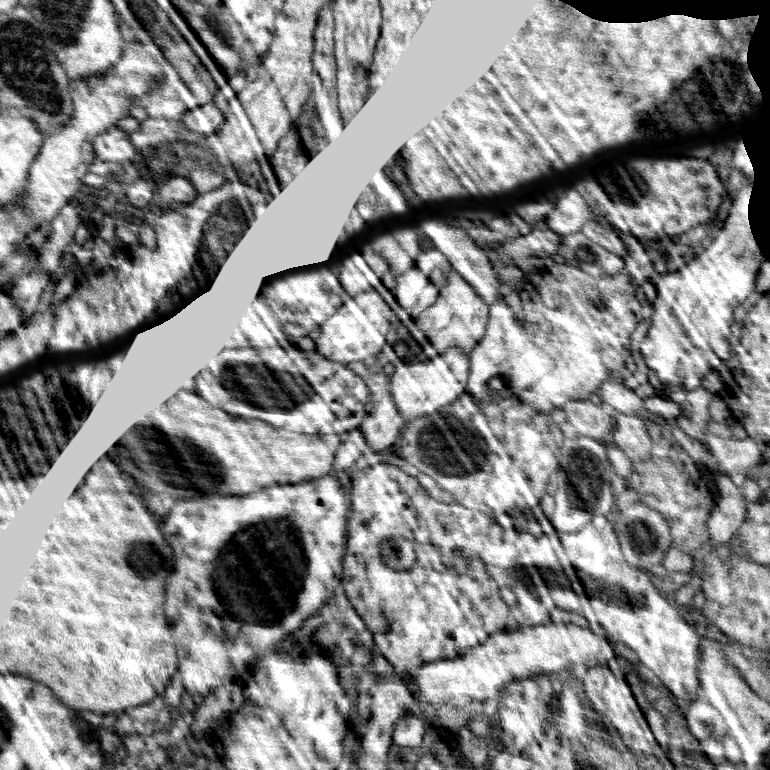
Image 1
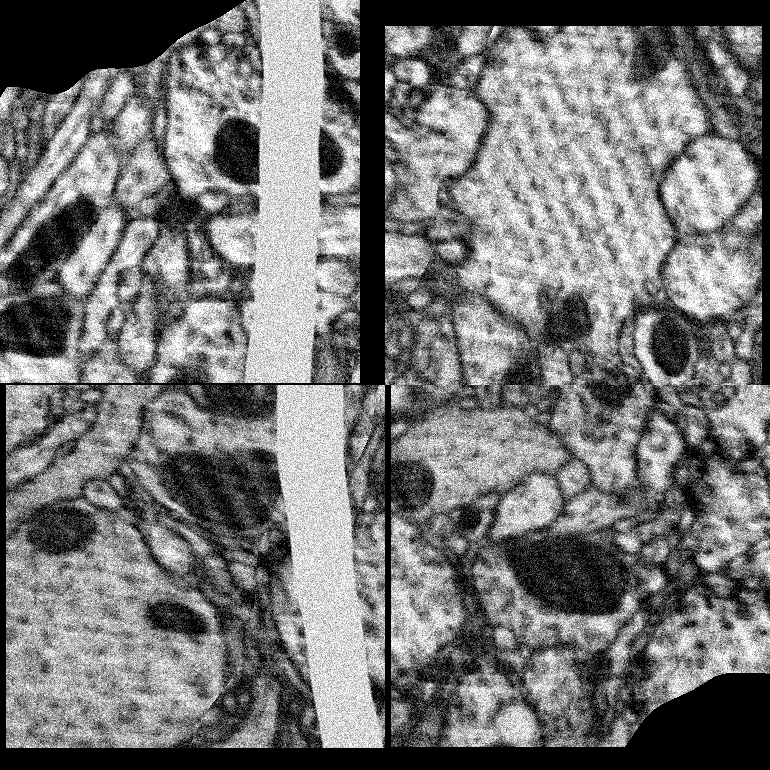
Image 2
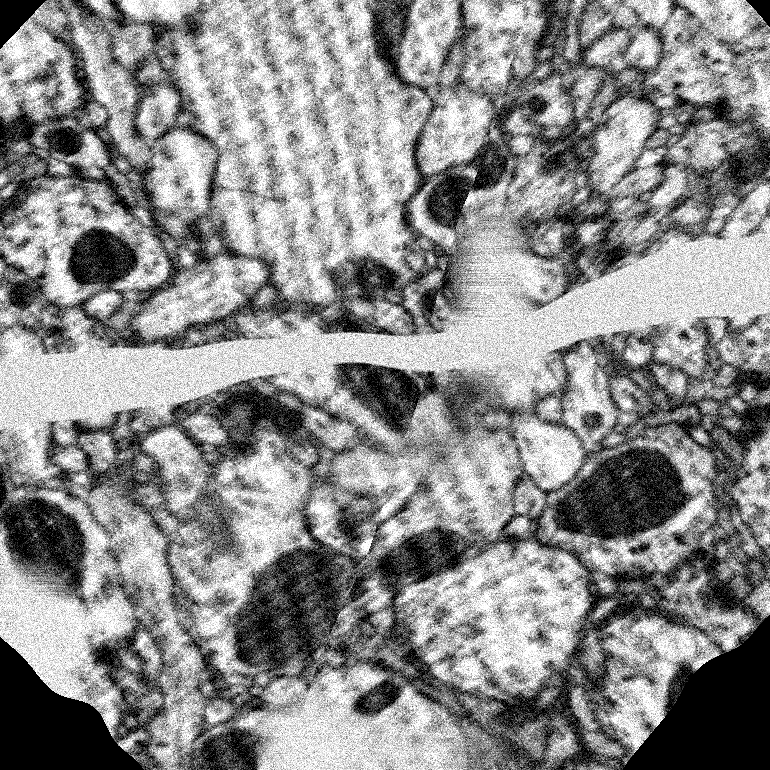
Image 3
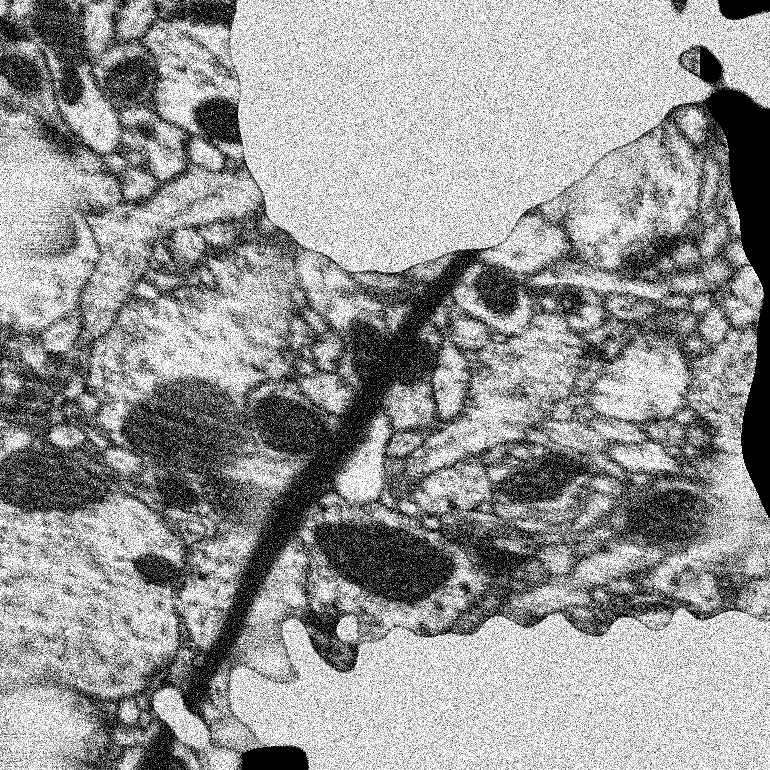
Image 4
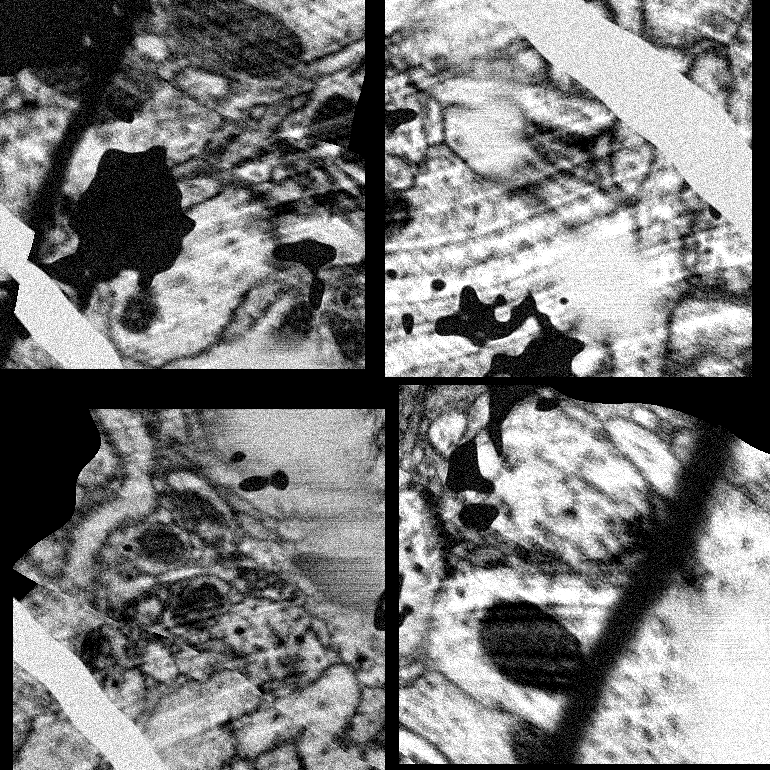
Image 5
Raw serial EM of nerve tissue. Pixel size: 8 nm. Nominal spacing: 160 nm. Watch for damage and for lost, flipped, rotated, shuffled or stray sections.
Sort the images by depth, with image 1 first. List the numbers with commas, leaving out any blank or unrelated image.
1, 5, 4, 3, 2

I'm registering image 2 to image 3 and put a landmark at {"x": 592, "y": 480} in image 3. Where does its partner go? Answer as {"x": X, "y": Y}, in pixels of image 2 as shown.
{"x": 556, "y": 536}

